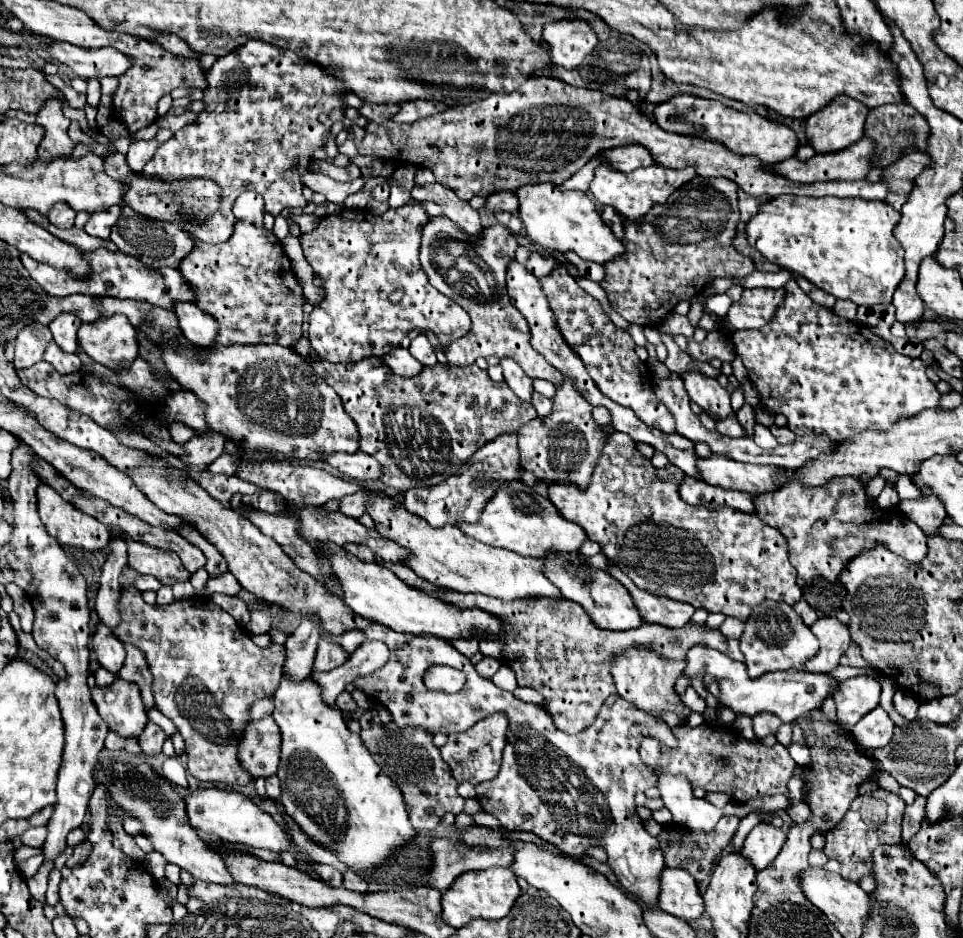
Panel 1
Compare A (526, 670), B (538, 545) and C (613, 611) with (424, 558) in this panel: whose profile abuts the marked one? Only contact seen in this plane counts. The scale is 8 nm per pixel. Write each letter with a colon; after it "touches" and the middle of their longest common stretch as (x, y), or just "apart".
A: touches (504, 599)
B: touches (494, 546)
C: touches (550, 580)

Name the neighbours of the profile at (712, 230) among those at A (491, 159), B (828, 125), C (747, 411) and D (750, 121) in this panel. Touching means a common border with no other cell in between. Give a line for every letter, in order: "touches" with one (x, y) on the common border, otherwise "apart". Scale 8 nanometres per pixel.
A: touches (719, 176)
B: apart
C: apart
D: apart

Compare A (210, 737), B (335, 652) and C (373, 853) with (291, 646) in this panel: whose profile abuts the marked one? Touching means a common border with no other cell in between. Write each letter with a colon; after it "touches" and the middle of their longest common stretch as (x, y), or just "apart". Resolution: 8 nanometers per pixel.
A: touches (284, 660)
B: touches (315, 653)
C: touches (294, 679)

